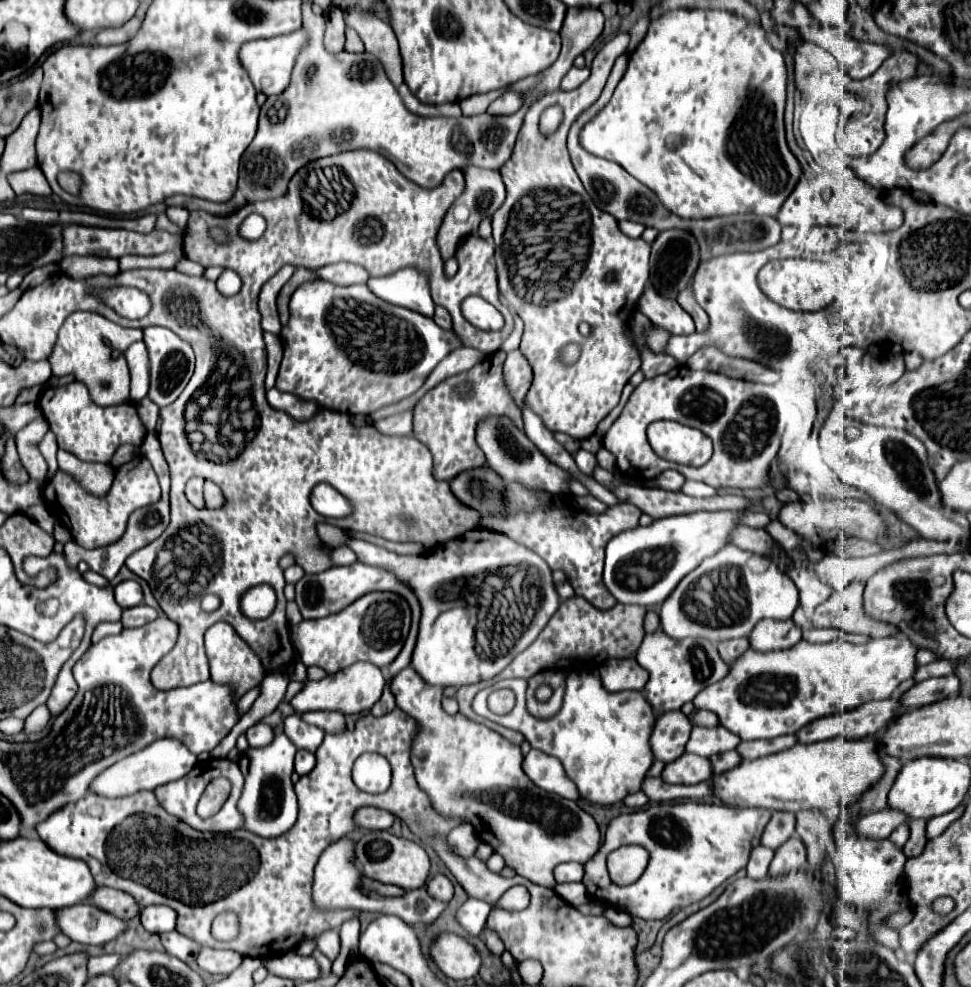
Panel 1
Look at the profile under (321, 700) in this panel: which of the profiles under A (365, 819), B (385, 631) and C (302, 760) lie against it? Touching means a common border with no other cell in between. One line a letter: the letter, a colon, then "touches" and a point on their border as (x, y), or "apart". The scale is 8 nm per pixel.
A: apart
B: touches (355, 663)
C: apart

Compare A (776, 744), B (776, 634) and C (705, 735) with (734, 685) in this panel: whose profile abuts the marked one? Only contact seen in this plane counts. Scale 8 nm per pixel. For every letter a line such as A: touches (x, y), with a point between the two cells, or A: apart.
A: touches (767, 738)
B: touches (776, 650)
C: touches (730, 731)

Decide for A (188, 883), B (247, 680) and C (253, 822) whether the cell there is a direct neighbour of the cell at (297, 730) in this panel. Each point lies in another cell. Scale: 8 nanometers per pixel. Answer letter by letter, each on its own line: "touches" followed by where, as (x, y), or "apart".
A: touches (321, 743)
B: apart
C: touches (290, 740)

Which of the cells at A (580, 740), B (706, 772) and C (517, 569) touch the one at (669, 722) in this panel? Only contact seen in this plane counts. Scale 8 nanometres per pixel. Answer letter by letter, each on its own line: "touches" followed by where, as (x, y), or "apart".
A: touches (649, 739)
B: touches (675, 759)
C: apart

